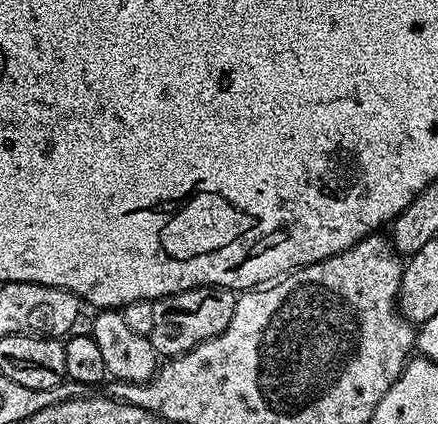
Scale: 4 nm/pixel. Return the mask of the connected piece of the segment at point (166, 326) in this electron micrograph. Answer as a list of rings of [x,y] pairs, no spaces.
[[[192,288],[179,294],[163,296],[153,301],[153,315],[149,341],[158,357],[172,358],[190,352],[195,346],[223,334],[227,330],[227,322],[231,322],[231,314],[235,314],[238,293],[232,288]]]

